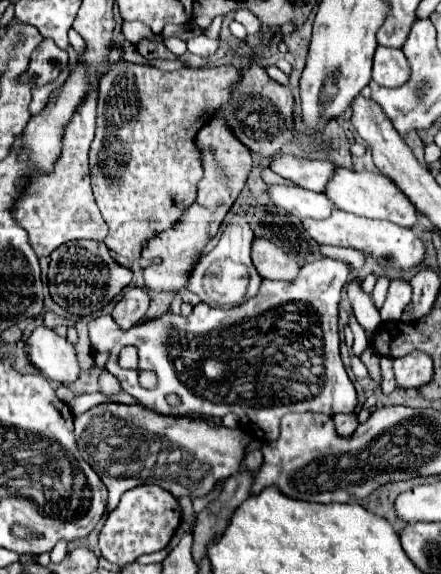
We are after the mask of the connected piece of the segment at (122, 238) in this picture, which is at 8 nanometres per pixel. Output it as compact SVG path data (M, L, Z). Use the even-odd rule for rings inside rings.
M121 60L121 64L113 64L113 68L101 78L97 132L89 152L89 168L97 206L109 226L105 244L111 252L127 260L141 258L145 244L159 232L173 228L181 212L193 204L197 198L197 184L203 176L197 132L213 116L213 112L207 110L207 104L225 104L233 88L237 88L239 78L241 70L235 66L183 66L175 72L161 72L145 64L125 60Z

